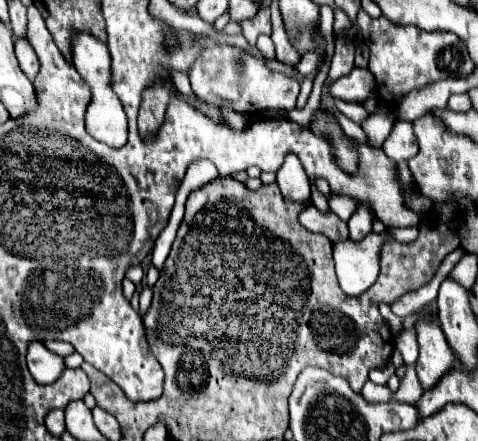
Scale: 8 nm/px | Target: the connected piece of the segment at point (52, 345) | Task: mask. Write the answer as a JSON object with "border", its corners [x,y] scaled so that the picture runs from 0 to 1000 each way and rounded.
{"border":[[[96,771],[96,776],[88,776],[105,798],[113,798],[113,803],[121,803],[121,807],[130,807],[130,812],[138,812],[142,803],[151,803],[155,798],[155,789],[142,780],[142,776],[117,776],[117,771]]]}

